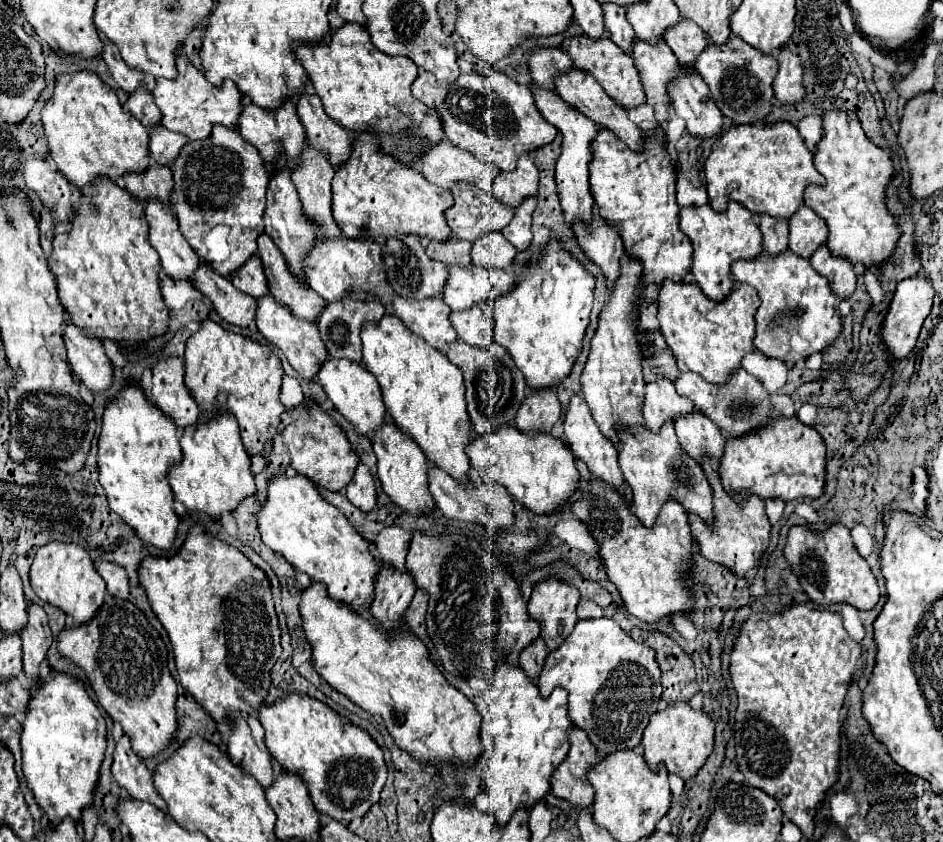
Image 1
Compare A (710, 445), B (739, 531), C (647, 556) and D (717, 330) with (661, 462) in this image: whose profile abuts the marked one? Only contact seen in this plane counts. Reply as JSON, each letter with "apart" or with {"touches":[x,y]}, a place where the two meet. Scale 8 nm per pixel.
{"A":{"touches":[681,445]},"B":{"touches":[711,498]},"C":{"touches":[659,511]},"D":"apart"}

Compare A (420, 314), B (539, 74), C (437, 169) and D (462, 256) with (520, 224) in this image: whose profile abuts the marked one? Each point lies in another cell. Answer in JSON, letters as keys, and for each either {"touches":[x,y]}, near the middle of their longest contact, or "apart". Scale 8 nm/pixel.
{"A":"apart","B":"apart","C":"apart","D":"apart"}

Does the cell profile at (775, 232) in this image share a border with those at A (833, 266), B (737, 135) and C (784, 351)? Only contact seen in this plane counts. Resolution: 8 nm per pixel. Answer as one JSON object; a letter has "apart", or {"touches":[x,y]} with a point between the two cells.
{"A":"apart","B":{"touches":[773,216]},"C":{"touches":[776,253]}}

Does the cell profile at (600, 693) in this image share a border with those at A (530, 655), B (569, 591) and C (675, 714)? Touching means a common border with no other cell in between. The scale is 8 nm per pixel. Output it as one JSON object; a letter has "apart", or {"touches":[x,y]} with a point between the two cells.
{"A":{"touches":[540,666]},"B":{"touches":[566,637]},"C":{"touches":[646,725]}}

